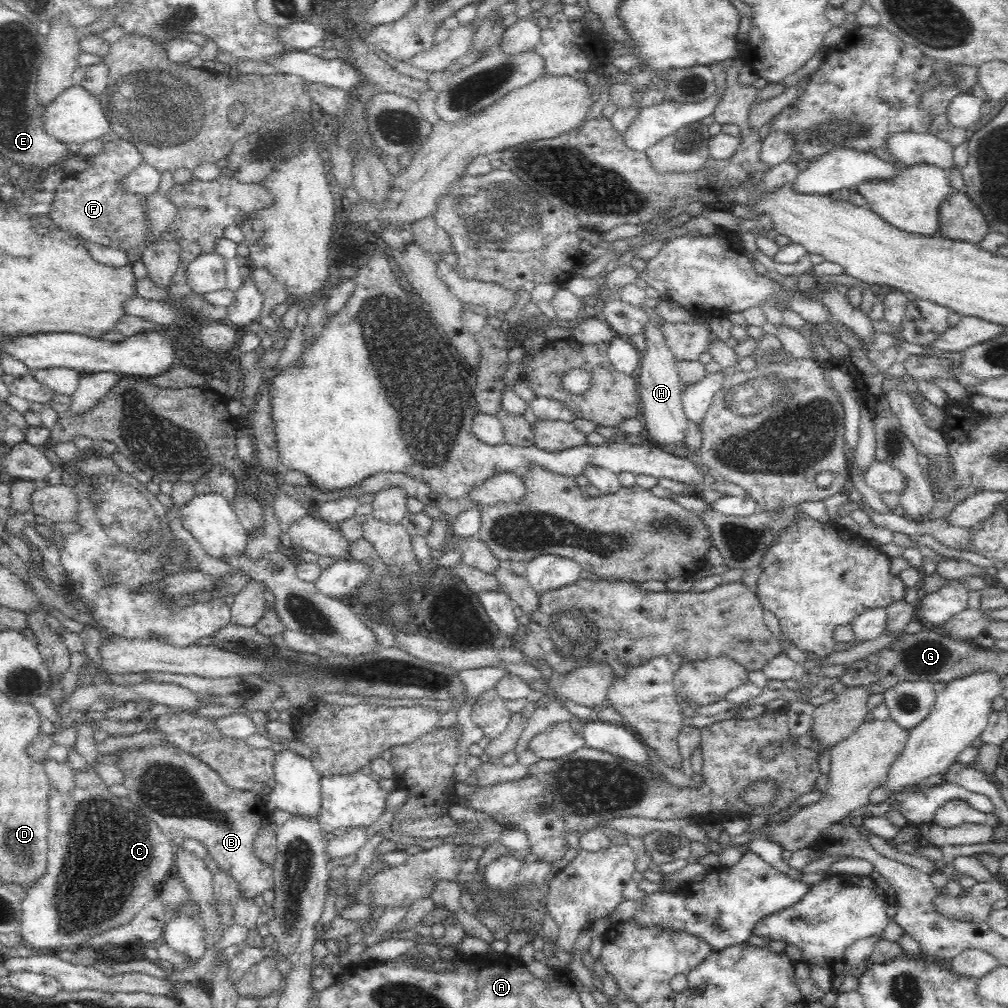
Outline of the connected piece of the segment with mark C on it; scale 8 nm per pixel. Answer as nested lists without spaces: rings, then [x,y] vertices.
[[[86,761],[86,768],[82,770],[72,770],[74,773],[74,785],[68,792],[58,790],[50,782],[50,790],[48,790],[48,834],[46,834],[46,873],[30,888],[26,889],[23,899],[23,913],[19,926],[19,936],[21,936],[22,944],[31,948],[58,948],[62,946],[65,949],[70,946],[84,946],[93,936],[103,933],[105,930],[110,930],[114,927],[119,927],[129,922],[144,908],[147,902],[150,902],[156,896],[161,894],[164,881],[168,875],[174,871],[175,851],[176,847],[171,840],[163,833],[161,828],[147,814],[141,811],[139,806],[136,806],[129,797],[118,797],[113,795],[109,786],[104,783],[100,775],[96,773],[95,768]]]

